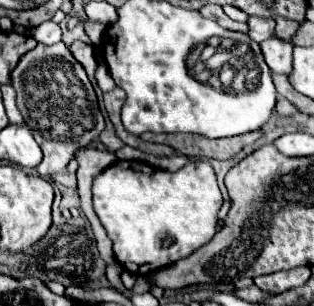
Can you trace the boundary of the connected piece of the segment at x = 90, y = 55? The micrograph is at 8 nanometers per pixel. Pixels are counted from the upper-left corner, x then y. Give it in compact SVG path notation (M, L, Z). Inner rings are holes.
M74 43L70 47L72 55L74 55L77 61L80 61L80 64L84 67L98 98L99 108L101 112L106 112L103 103L103 92L98 87L96 80L94 79L94 73L98 66L98 61L95 56L95 50L92 49L92 45L84 45L84 43Z

